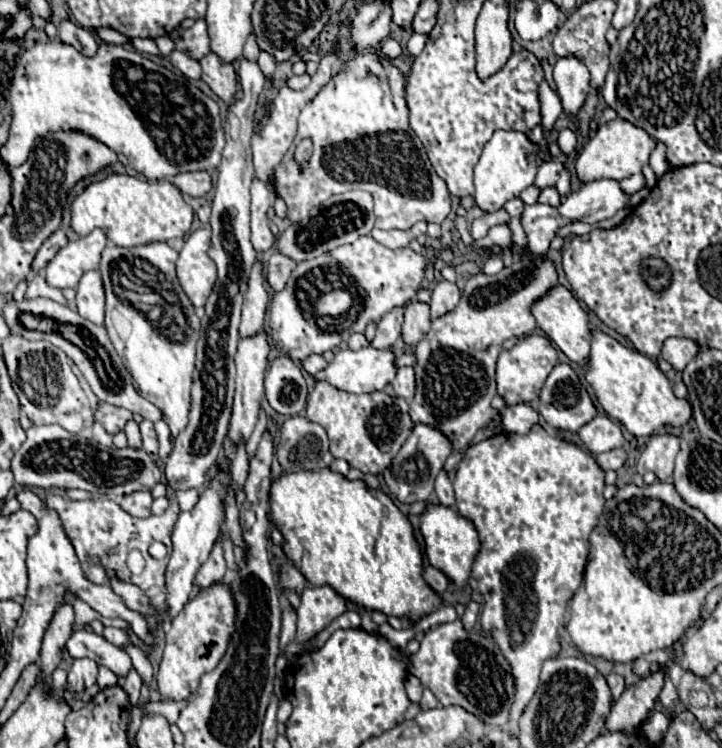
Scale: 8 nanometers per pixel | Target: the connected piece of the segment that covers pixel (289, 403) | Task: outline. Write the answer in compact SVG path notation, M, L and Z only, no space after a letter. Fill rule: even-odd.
M287 355L273 359L265 375L265 395L279 415L299 415L307 403L307 381L303 369Z

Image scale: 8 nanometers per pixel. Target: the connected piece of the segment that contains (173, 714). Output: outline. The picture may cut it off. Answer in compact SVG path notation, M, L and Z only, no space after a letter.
M193 695L189 699L183 699L183 701L165 701L165 703L149 703L145 713L153 713L153 715L163 715L167 717L169 723L175 723L179 719L179 711L183 707L189 705L189 701L193 699Z

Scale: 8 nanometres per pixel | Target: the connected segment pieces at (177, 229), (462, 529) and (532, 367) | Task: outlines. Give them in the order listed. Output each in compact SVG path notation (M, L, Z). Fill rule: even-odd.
M111 173L101 181L89 183L73 201L71 205L71 229L79 235L91 233L95 227L103 229L109 241L113 241L119 247L135 247L145 245L153 241L171 241L171 239L183 239L183 235L191 229L193 221L193 209L185 203L181 191L171 181L141 181L131 175Z
M429 505L429 509L421 515L421 533L425 537L425 553L433 567L445 571L445 575L455 583L457 591L467 585L471 575L471 567L475 563L477 551L481 549L479 537L471 521L463 519L455 509L443 505Z
M529 335L523 337L513 349L501 351L497 359L497 393L505 397L507 405L515 403L529 403L539 397L539 391L551 373L551 369L557 365L557 351L553 343L545 335Z

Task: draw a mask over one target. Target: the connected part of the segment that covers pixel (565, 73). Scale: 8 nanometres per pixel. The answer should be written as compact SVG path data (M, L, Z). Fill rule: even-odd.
M577 57L557 59L553 79L557 85L557 95L563 103L563 111L569 117L575 117L583 109L589 93L589 69Z

